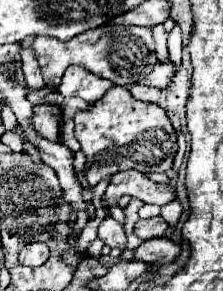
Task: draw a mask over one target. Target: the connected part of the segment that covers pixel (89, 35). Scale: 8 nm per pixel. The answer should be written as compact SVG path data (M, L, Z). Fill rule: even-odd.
M102 25L96 29L88 29L72 37L70 41L60 41L54 37L34 37L32 49L34 49L36 61L40 63L44 83L50 89L56 89L60 85L60 79L70 65L80 65L88 69L90 73L112 81L114 85L130 85L142 79L158 61L154 53L150 27L136 27L136 25L130 25L130 37L124 35L122 29L116 25Z

